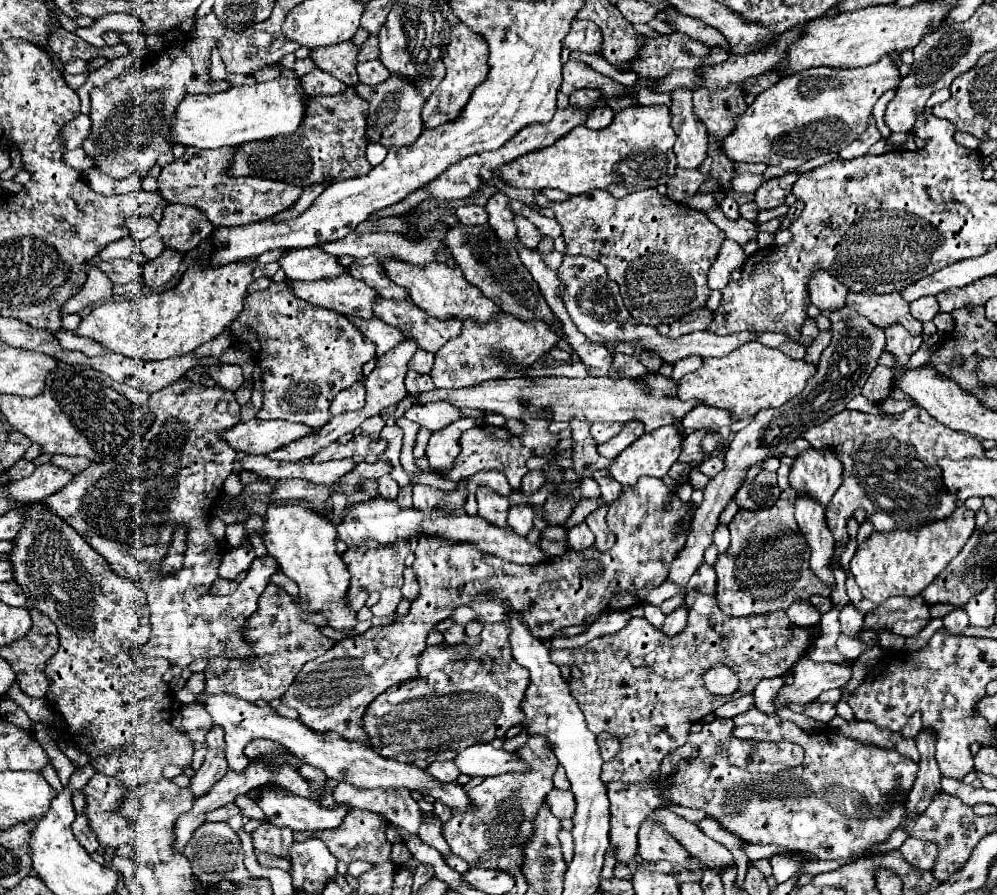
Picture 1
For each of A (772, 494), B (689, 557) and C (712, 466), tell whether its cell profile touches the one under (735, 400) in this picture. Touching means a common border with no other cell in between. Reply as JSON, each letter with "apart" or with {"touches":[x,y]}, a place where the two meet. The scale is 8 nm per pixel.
{"A":"apart","B":{"touches":[792,398]},"C":"apart"}

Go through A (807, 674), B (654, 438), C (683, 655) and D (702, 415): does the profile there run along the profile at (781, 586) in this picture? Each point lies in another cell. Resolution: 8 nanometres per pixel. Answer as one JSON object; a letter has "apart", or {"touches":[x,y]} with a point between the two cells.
{"A":"apart","B":"apart","C":{"touches":[726,612]},"D":"apart"}

